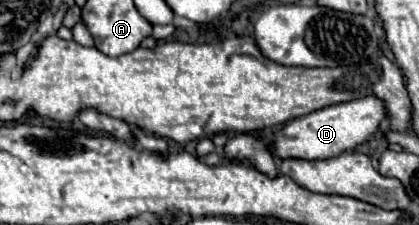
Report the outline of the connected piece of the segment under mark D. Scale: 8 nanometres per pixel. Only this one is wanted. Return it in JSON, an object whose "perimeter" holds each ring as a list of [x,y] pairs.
{"perimeter":[[[364,96],[358,100],[326,106],[312,114],[300,116],[288,122],[274,138],[274,156],[284,158],[304,158],[304,160],[318,160],[318,158],[332,158],[346,150],[354,150],[356,146],[368,142],[376,130],[380,128],[382,120],[386,120],[386,104],[378,96]]]}

